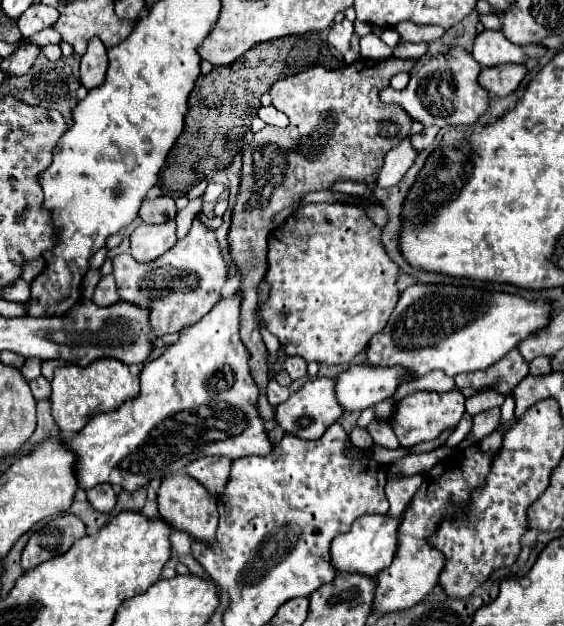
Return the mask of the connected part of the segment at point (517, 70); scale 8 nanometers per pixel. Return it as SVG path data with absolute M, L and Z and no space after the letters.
M495 65L493 69L483 69L479 75L479 83L497 97L507 97L517 89L521 79L525 77L527 67L523 65Z

